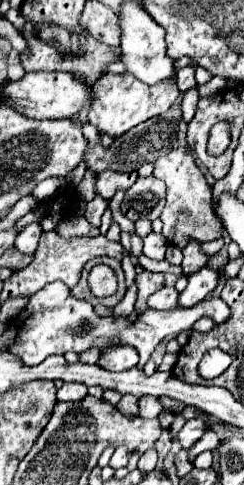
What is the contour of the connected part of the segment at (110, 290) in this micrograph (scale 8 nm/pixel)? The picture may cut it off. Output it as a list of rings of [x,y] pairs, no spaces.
[[[100,263],[100,265],[94,265],[90,275],[88,275],[88,285],[90,285],[90,291],[94,297],[108,297],[108,295],[114,295],[116,289],[118,289],[118,281],[116,281],[116,273]]]

